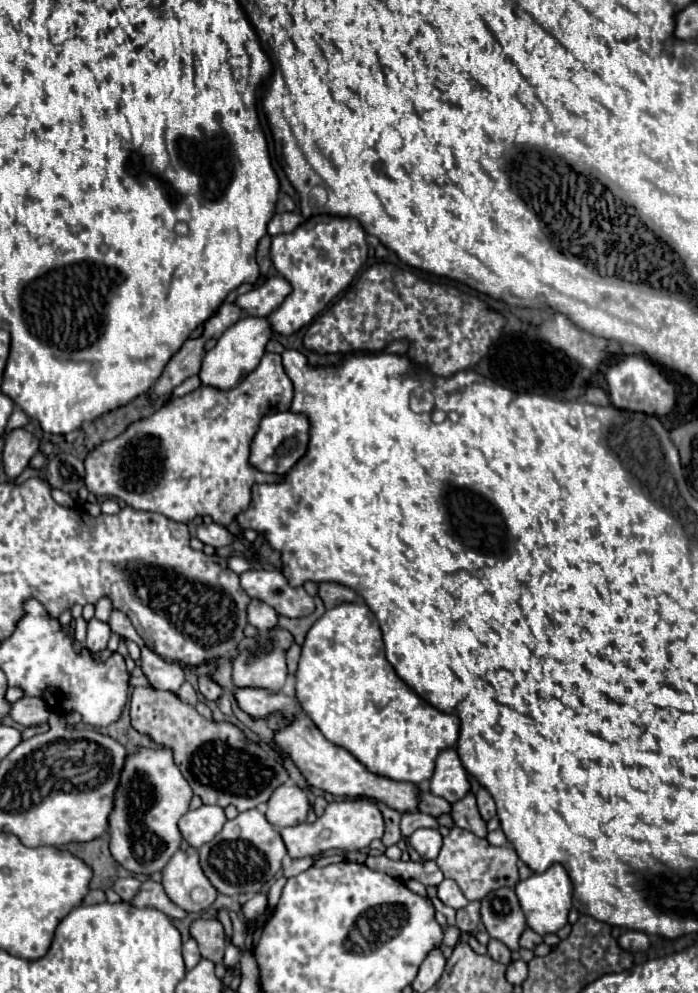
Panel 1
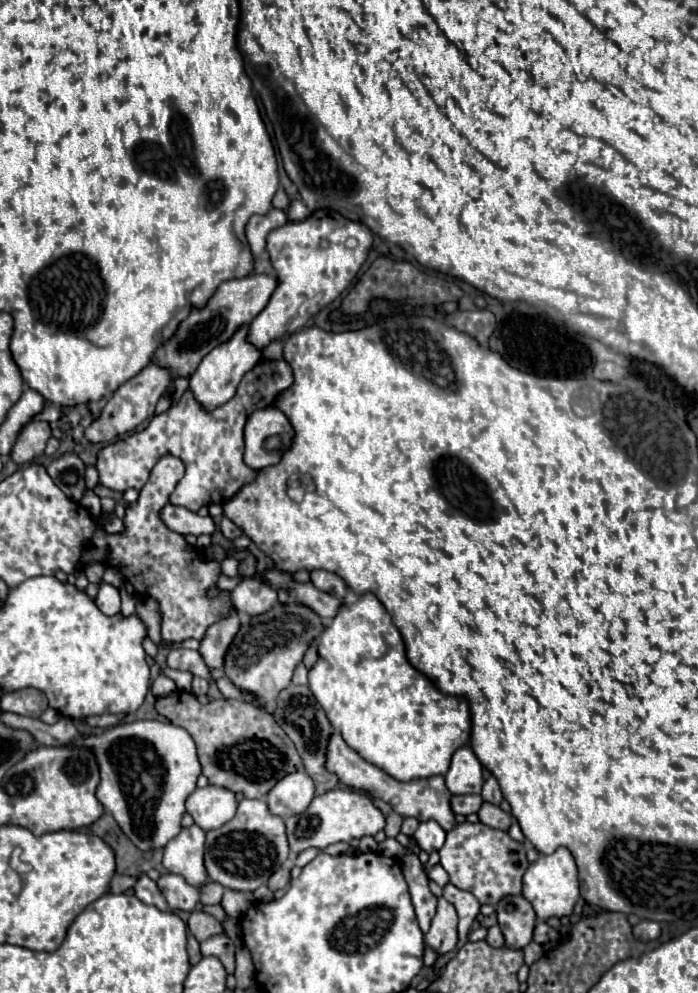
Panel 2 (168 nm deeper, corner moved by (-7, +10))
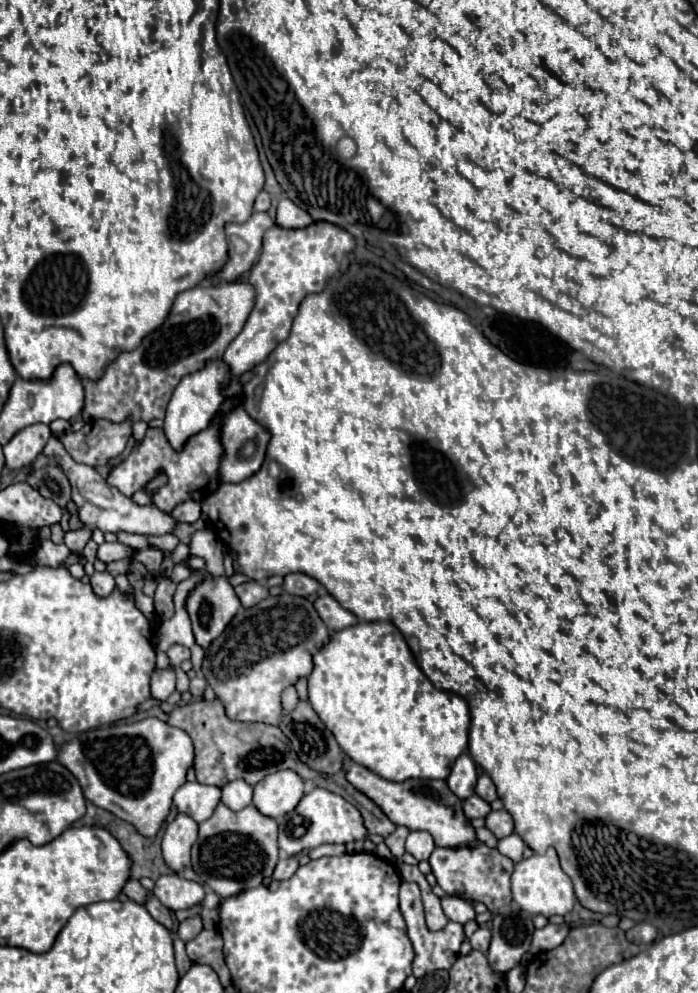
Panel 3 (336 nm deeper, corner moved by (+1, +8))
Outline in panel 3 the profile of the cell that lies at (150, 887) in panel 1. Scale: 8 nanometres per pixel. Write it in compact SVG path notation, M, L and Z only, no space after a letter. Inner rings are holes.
M166 874L156 880L154 894L168 910L176 912L182 908L192 908L194 904L202 902L206 890L196 882L180 878L178 874Z

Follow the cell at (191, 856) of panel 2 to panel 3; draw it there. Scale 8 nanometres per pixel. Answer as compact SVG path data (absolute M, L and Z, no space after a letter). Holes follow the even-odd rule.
M178 814L176 820L166 826L162 838L162 856L166 866L176 874L190 866L190 848L196 842L196 836L198 824L186 814Z

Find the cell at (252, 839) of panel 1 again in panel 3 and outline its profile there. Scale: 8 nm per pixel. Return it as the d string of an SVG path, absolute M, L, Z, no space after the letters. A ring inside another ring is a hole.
M218 804L216 812L200 824L198 840L192 846L192 868L202 882L212 888L220 898L236 896L244 890L256 888L270 878L278 862L278 824L260 814L256 806L232 812L228 806Z

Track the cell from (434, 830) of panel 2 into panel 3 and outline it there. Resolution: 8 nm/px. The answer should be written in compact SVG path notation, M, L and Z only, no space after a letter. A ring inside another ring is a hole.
M414 830L408 834L408 840L406 840L406 852L410 852L418 862L420 860L428 860L432 850L434 850L434 838L430 832L424 832L424 830Z

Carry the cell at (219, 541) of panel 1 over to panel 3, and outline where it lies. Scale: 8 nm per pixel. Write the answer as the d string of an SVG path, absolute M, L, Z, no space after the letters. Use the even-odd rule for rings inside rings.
M51 436L47 441L43 453L56 459L59 466L66 474L72 486L72 500L78 504L80 508L80 518L84 522L84 528L78 532L66 532L64 534L64 544L72 550L72 552L82 552L84 544L88 542L88 538L92 536L92 526L100 528L102 532L134 532L134 534L148 534L148 536L164 536L174 532L178 520L168 514L162 512L156 504L148 504L148 506L136 506L128 496L120 494L114 486L106 484L104 486L104 478L86 464L77 463L66 452L62 443L55 436ZM104 486L104 488L102 488Z

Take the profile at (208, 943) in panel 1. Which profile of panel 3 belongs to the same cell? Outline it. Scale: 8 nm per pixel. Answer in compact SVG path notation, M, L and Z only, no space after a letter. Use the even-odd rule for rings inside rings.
M194 916L194 918L188 918L188 920L180 922L180 928L178 928L180 940L188 942L188 940L196 938L200 932L202 932L202 920L200 920L200 916Z

